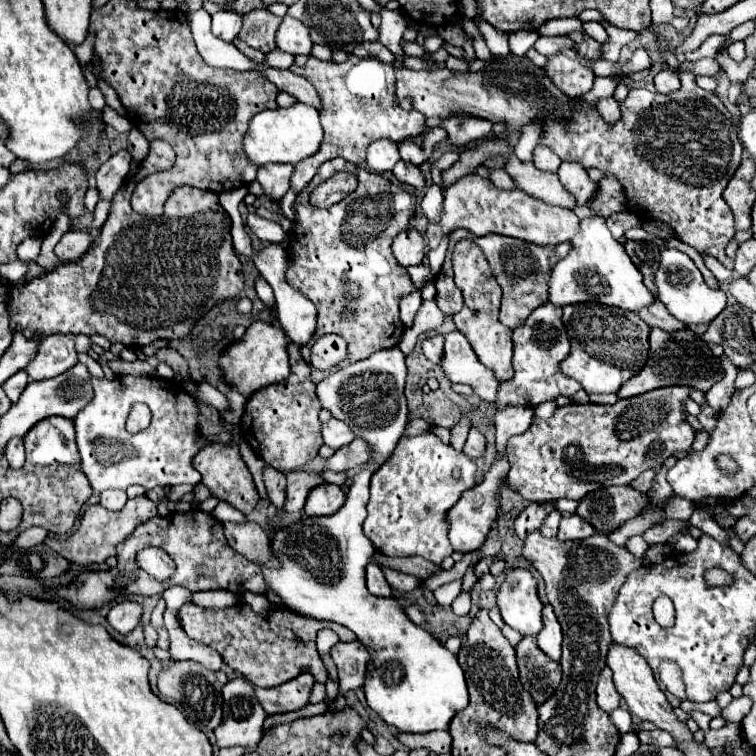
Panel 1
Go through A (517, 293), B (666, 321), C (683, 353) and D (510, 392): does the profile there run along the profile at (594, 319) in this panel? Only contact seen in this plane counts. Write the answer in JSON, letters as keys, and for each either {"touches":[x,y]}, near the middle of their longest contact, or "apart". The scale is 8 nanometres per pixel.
{"A":"apart","B":{"touches":[643,319]},"C":{"touches":[645,362]},"D":{"touches":[568,353]}}

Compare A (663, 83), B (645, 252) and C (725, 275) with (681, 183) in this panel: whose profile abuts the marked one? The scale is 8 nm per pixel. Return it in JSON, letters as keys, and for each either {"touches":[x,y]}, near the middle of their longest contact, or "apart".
{"A":{"touches":[672,91]},"B":"apart","C":{"touches":[718,260]}}

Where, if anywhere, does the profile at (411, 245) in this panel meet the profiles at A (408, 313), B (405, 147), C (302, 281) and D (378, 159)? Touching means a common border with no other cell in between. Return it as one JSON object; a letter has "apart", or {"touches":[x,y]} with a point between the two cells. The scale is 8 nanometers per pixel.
{"A":"apart","B":"apart","C":{"touches":[393,252]},"D":"apart"}

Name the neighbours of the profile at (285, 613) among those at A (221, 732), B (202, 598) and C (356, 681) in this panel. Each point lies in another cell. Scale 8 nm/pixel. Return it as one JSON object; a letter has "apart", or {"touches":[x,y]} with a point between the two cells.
{"A":{"touches":[246,679]},"B":{"touches":[214,607]},"C":{"touches":[347,641]}}

